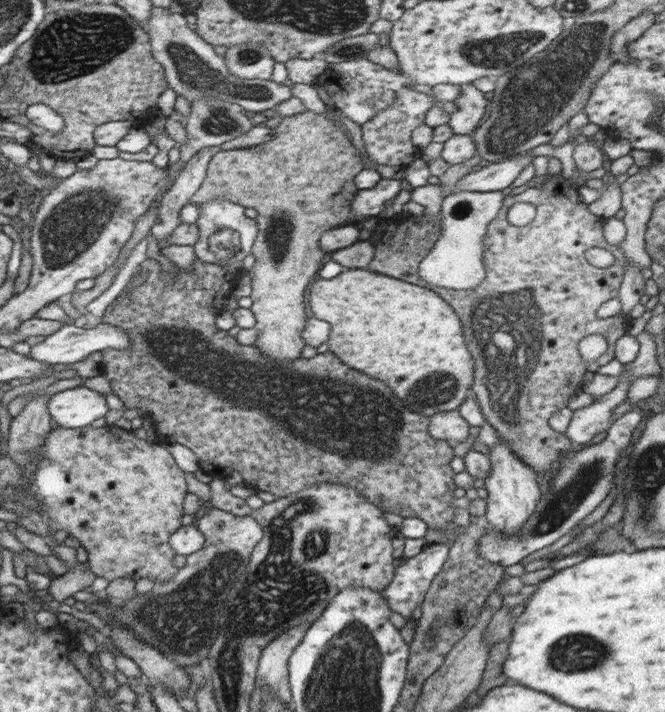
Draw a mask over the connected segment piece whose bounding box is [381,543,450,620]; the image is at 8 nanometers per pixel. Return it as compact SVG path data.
M427 544L419 554L404 559L400 566L395 568L392 582L381 591L384 599L388 601L388 607L398 614L402 614L407 620L412 620L412 614L418 604L422 604L425 594L429 591L434 577L447 570L445 563L450 555L450 544Z

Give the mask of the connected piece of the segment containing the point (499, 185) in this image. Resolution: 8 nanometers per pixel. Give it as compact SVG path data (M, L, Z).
M524 152L522 156L502 159L482 167L478 171L467 173L454 186L454 193L458 191L496 192L510 186L526 166L532 163L534 154Z

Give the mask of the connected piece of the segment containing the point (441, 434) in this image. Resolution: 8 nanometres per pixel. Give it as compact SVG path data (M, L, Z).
M459 410L436 412L429 420L427 432L432 438L446 440L453 445L466 444L470 426L463 420Z

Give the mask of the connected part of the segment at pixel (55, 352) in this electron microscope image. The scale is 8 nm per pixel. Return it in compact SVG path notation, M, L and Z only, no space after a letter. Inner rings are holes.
M70 294L67 299L52 301L50 304L57 304L70 316L70 324L64 325L54 334L48 335L45 340L37 346L31 348L31 354L27 358L38 360L39 362L46 362L47 364L64 364L70 365L84 361L90 354L94 352L108 352L108 350L126 351L131 346L130 337L126 334L123 328L109 325L107 322L98 322L93 326L85 326L77 328L74 326L74 321L82 316L82 313L72 305L72 296Z

